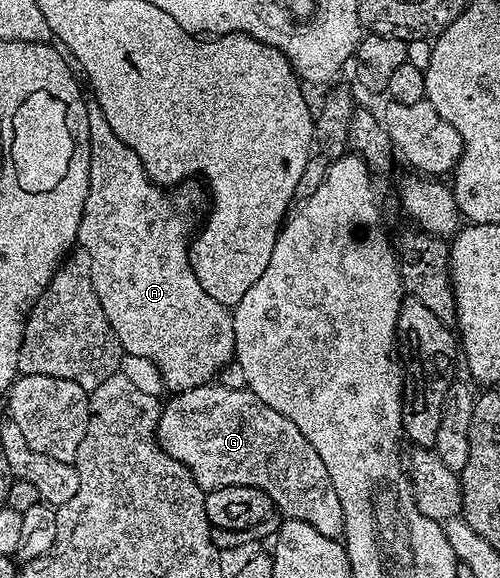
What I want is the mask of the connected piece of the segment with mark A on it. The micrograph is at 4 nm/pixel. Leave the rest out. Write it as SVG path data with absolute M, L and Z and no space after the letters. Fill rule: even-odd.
M87 100L86 114L90 128L90 182L88 183L88 199L84 203L84 211L78 228L77 244L85 248L91 256L91 279L96 297L100 301L100 307L103 308L104 315L107 316L107 321L123 350L132 355L140 355L153 363L160 371L163 386L167 390L181 391L209 385L219 376L221 370L234 361L234 332L232 331L234 319L227 306L216 303L216 299L212 299L208 291L198 289L198 281L194 281L194 273L190 271L190 265L186 265L186 253L182 253L182 233L186 233L186 225L182 225L182 213L186 213L186 209L170 209L170 201L166 201L162 193L147 184L130 147L118 138L118 133L112 131L112 127L108 127L108 119L104 119L104 111L100 111L97 101Z

